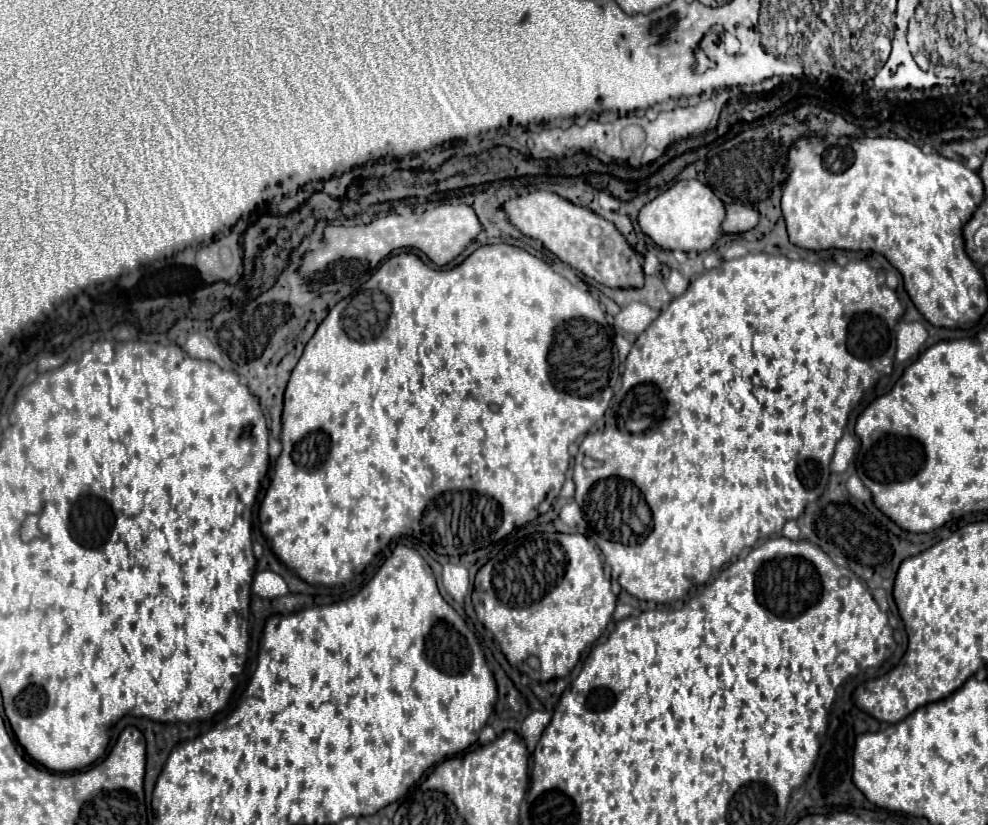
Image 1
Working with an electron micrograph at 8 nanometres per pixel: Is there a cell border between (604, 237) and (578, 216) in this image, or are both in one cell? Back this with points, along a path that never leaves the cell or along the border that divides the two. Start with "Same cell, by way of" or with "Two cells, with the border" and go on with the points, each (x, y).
Same cell, by way of (604, 225)

